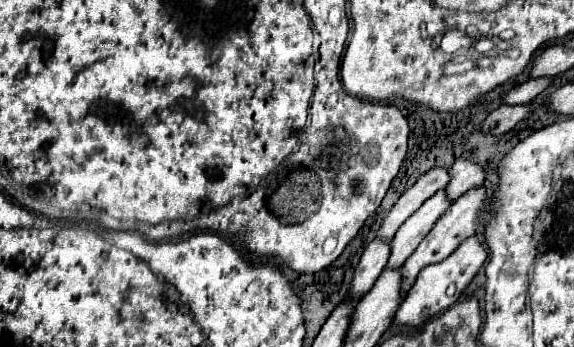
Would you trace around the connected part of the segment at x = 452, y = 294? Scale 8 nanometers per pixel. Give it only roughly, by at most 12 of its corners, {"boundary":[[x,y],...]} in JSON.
{"boundary":[[465,239],[423,267],[395,323],[417,327],[459,299],[487,259]]}

